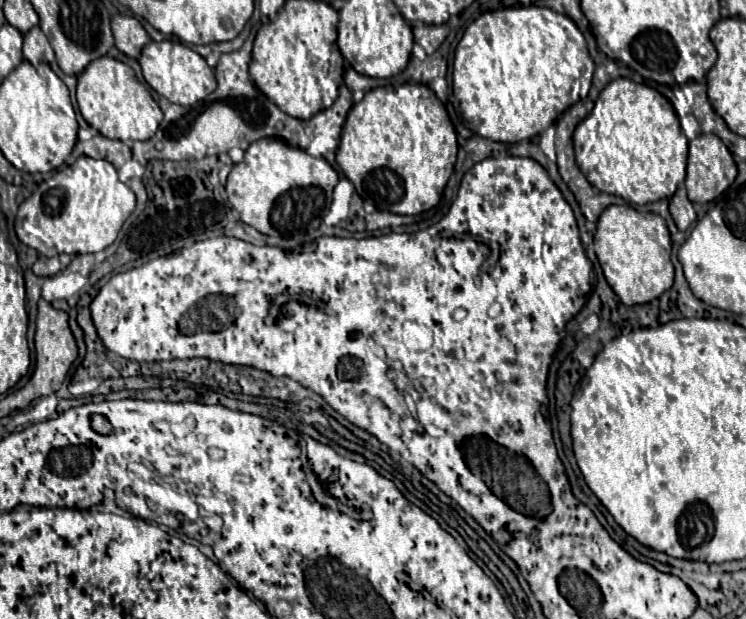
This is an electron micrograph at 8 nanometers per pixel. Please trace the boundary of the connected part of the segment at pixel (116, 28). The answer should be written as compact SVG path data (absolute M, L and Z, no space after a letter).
M114 15L112 17L112 33L116 47L128 57L138 57L142 47L150 41L148 33L140 25L136 17L130 15Z

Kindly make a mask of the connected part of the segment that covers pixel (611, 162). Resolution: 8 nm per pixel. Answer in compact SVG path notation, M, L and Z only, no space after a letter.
M624 77L614 79L602 89L592 113L574 131L574 149L576 149L576 165L596 189L620 195L632 205L646 205L672 197L678 185L686 177L688 139L680 127L672 103L656 89L634 83Z

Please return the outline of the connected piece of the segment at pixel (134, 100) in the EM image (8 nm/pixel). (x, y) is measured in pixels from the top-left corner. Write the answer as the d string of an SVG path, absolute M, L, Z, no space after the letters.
M108 55L94 59L78 75L76 101L86 123L108 139L118 139L118 141L152 139L162 121L162 111L158 103L150 97L148 89L136 79L132 67Z

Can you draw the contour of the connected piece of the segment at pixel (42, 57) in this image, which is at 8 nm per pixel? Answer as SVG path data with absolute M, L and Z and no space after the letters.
M32 27L26 35L24 35L24 47L22 47L24 57L36 67L40 63L52 63L54 61L54 51L46 39L46 35L42 33L40 27Z

